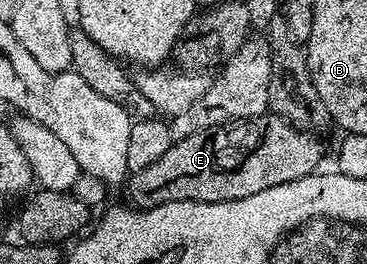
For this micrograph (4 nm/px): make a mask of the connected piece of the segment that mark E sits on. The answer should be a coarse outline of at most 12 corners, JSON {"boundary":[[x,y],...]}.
{"boundary":[[266,111],[175,141],[128,204],[234,201],[318,172],[320,136]]}

